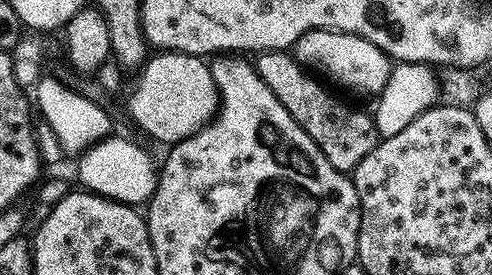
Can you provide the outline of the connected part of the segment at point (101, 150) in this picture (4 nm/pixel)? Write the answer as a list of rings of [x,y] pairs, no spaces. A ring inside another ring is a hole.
[[[117,133],[112,134],[78,156],[79,179],[84,188],[103,195],[107,199],[115,199],[119,203],[143,205],[155,191],[157,178],[157,163],[151,160],[151,155],[139,143],[131,139],[122,139]]]

